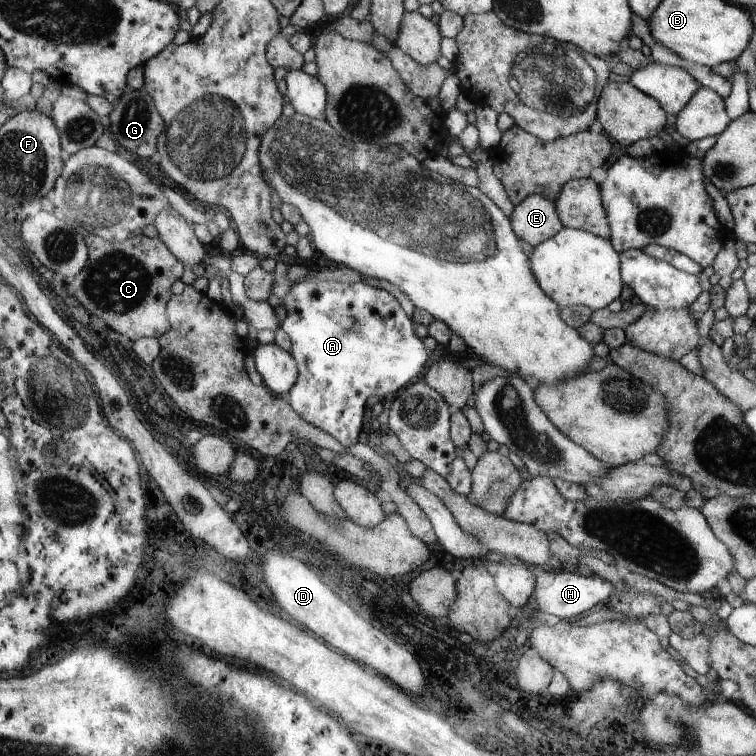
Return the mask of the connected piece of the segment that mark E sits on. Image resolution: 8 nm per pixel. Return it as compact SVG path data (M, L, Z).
M538 193L517 204L509 219L517 235L533 247L552 239L565 227L555 202Z

